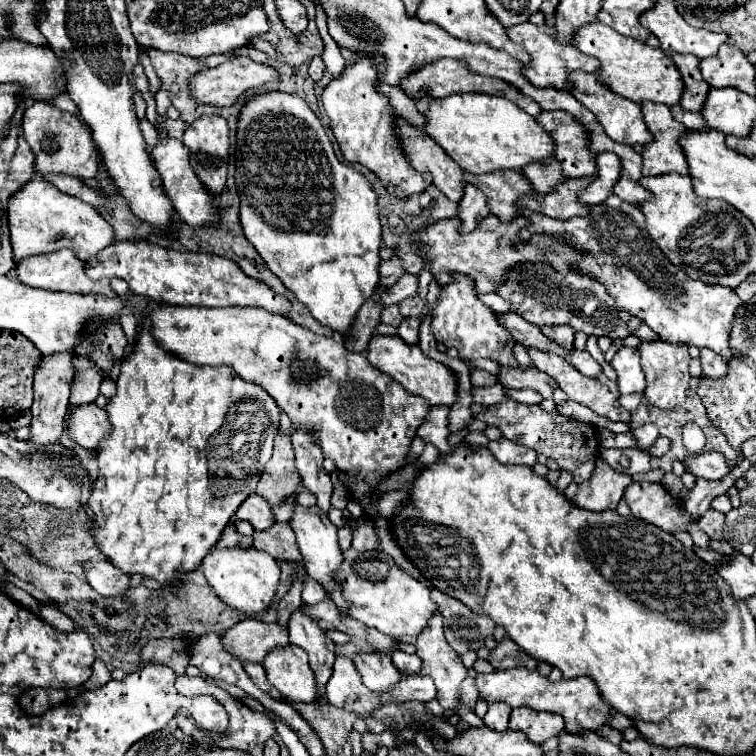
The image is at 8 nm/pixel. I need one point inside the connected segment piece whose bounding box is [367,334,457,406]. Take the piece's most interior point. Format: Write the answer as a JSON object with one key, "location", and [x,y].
{"location":[437,383]}

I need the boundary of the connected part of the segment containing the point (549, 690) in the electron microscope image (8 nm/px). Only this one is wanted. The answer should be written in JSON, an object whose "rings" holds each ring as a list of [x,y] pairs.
{"rings":[[[513,668],[505,672],[493,672],[493,674],[477,674],[475,686],[479,690],[479,696],[485,698],[487,702],[503,700],[511,704],[513,708],[517,706],[529,706],[533,710],[545,710],[545,712],[555,712],[565,718],[565,730],[569,734],[581,734],[583,732],[597,732],[603,726],[609,726],[609,718],[615,716],[617,712],[613,706],[609,706],[603,696],[599,694],[595,682],[587,676],[581,678],[571,678],[571,680],[559,680],[559,682],[549,682],[545,676],[541,676],[535,670],[527,668]]]}

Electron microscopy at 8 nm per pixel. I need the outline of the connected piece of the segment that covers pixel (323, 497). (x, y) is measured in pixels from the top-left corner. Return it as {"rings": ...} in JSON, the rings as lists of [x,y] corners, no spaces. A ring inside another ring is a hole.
{"rings":[[[297,430],[291,436],[293,450],[295,450],[295,466],[303,478],[303,484],[317,496],[317,508],[321,512],[331,510],[331,480],[329,474],[323,470],[323,454],[319,446],[315,446],[315,438],[307,432]]]}

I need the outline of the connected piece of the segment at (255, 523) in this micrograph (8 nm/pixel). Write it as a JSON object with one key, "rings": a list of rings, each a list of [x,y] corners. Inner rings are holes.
{"rings":[[[259,494],[247,496],[247,500],[237,508],[235,518],[247,520],[255,530],[267,530],[269,526],[277,524],[273,510],[271,510],[271,504]]]}

